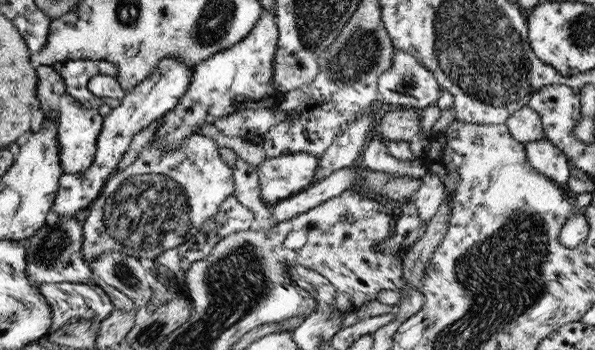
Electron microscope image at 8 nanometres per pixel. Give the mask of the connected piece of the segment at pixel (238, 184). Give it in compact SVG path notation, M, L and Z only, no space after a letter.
M239 157L237 162L231 166L235 174L235 192L233 194L244 206L253 211L256 227L261 231L268 231L270 227L276 225L276 222L270 217L270 210L265 206L265 201L261 197L256 166Z

